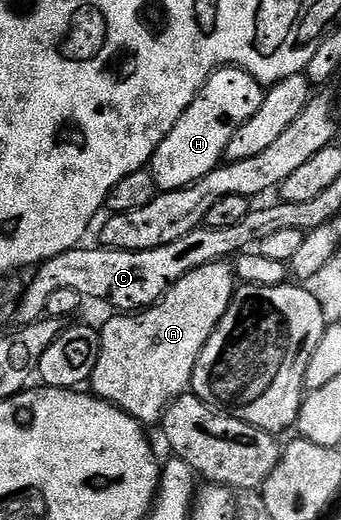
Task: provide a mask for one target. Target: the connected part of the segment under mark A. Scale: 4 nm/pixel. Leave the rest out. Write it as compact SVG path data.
M230 261L205 264L181 276L155 305L109 319L101 326L99 359L91 373L90 393L112 402L144 427L162 423L171 401L188 393L197 360L235 299L236 289Z

